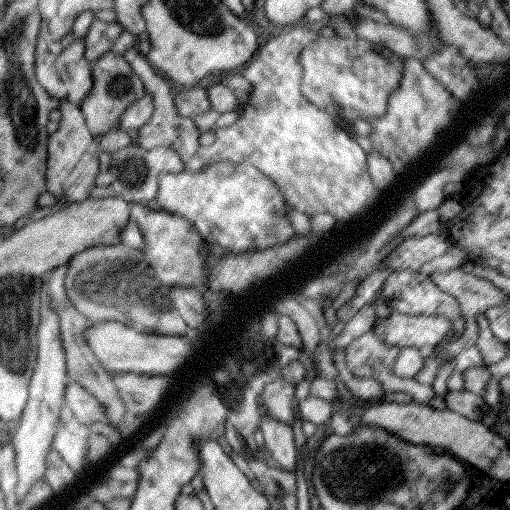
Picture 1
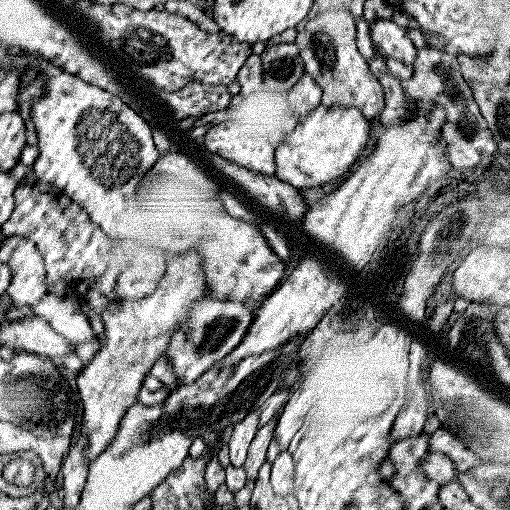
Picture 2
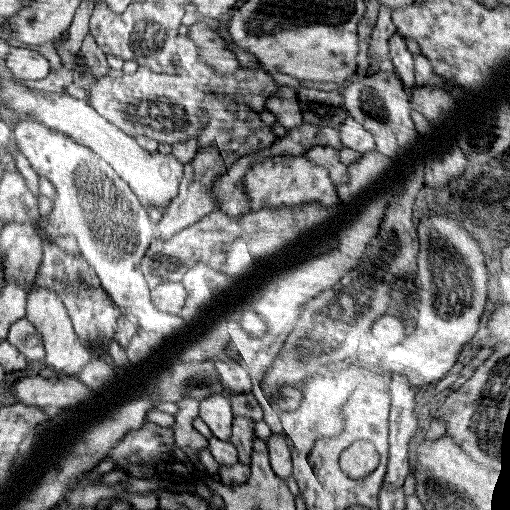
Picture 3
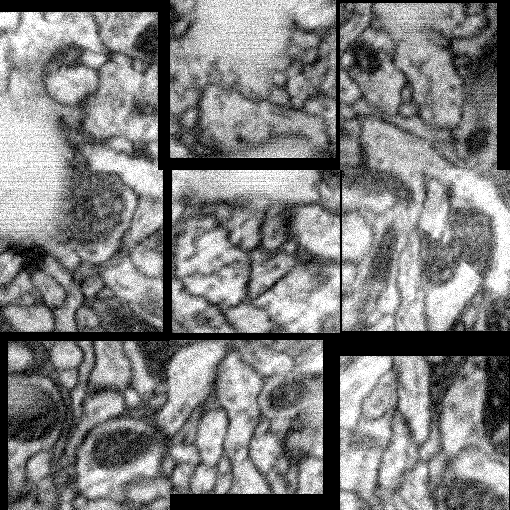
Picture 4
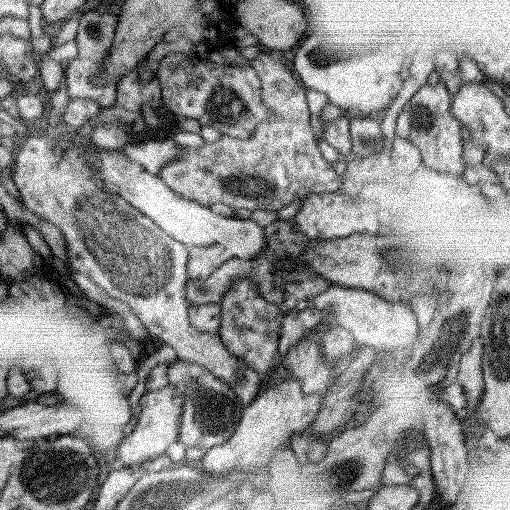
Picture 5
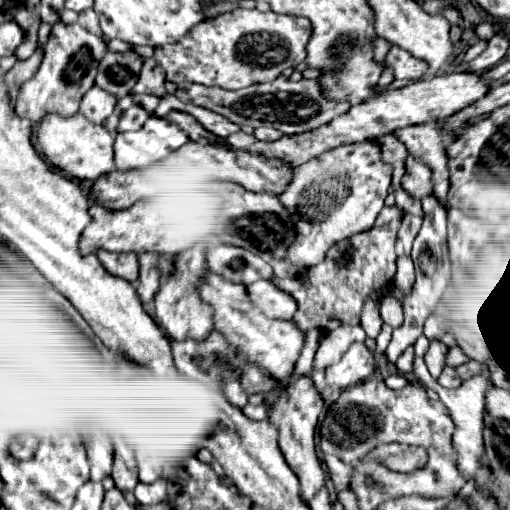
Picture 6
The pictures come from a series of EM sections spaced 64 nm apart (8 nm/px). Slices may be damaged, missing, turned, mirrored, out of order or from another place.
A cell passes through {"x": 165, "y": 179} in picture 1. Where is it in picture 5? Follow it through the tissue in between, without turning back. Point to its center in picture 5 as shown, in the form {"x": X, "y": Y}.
{"x": 323, "y": 217}

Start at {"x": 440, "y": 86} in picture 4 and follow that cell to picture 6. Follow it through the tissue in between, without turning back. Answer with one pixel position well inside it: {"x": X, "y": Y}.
{"x": 9, "y": 35}

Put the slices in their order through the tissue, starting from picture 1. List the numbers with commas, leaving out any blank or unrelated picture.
1, 4, 5, 3, 2, 6

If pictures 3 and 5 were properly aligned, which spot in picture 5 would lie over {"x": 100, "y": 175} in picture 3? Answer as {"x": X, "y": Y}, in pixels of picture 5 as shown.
{"x": 114, "y": 216}

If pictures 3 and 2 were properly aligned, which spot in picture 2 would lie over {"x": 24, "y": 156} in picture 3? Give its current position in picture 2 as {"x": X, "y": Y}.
{"x": 22, "y": 98}

